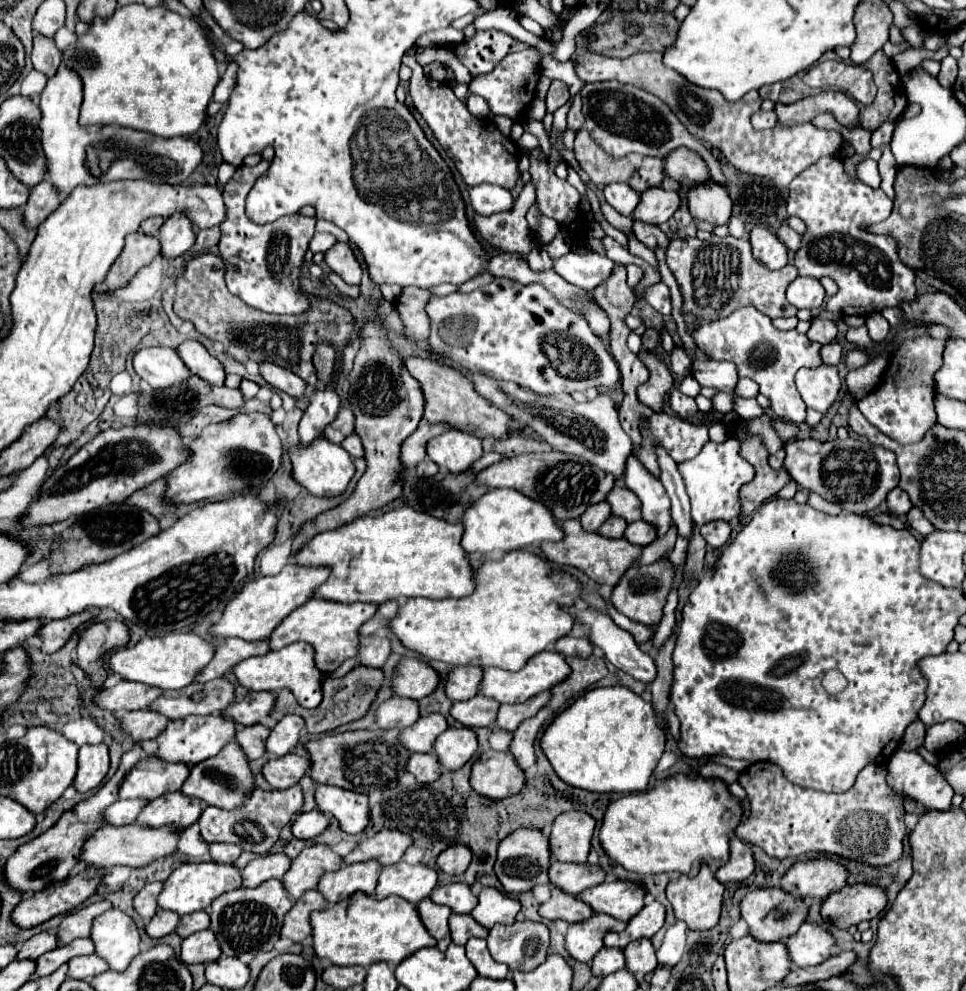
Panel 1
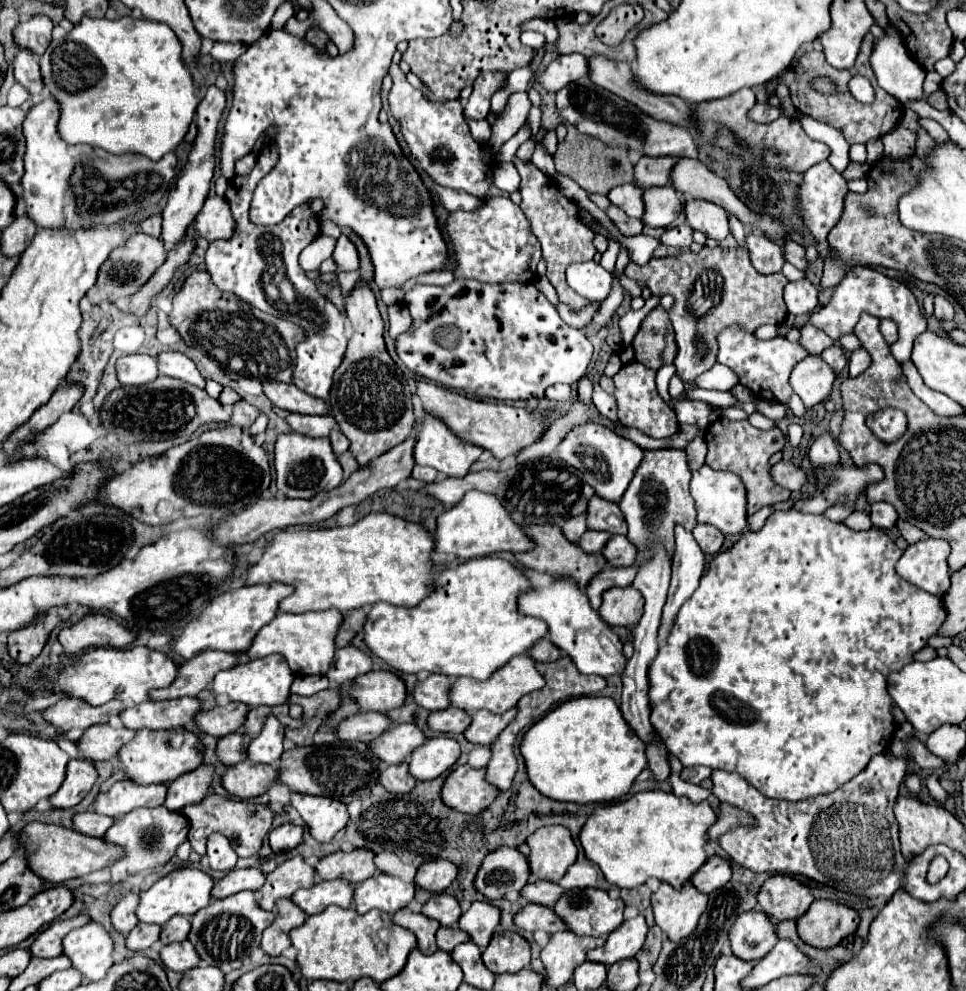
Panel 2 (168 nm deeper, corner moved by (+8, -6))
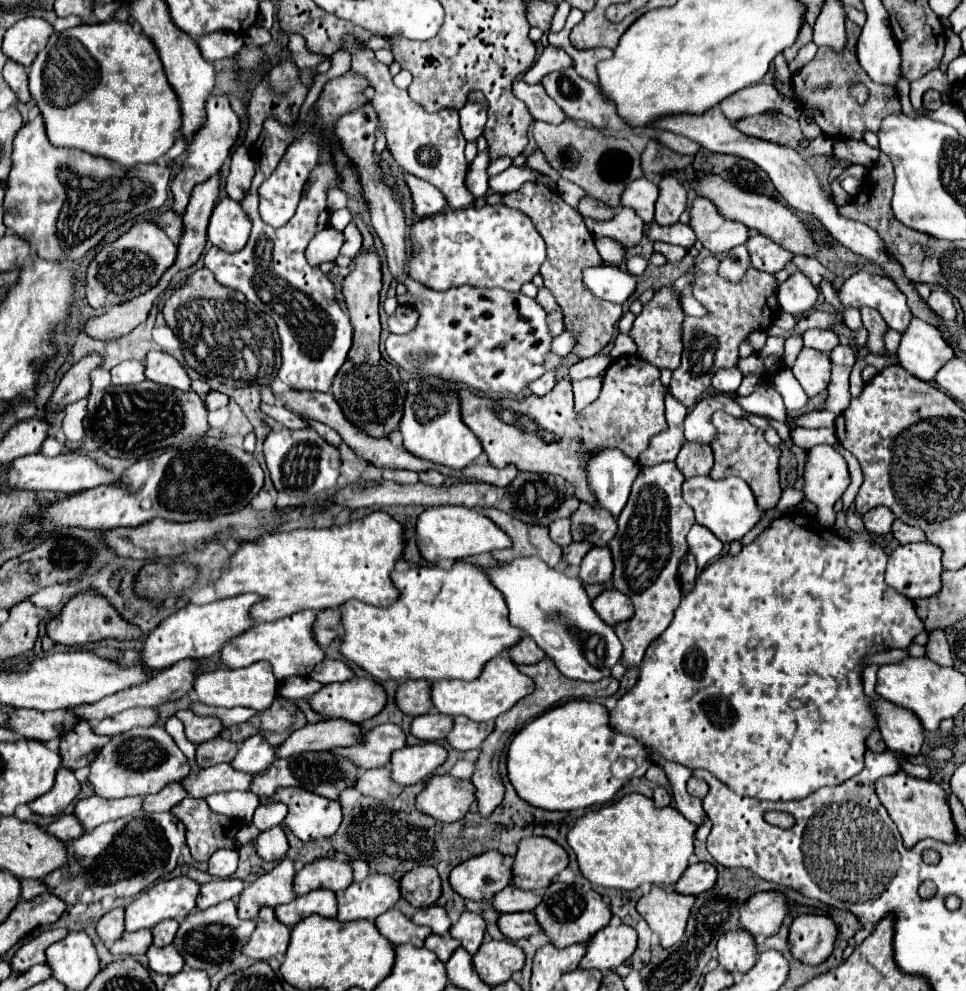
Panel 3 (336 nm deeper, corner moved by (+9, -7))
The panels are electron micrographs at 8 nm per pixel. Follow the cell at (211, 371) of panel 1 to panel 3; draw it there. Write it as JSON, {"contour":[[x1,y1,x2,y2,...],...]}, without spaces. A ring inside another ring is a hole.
{"contour":[[149,352,145,360,145,378,157,382,157,384,167,384,179,390,189,390,191,388,191,378,187,376,185,368,175,360,171,354,165,352]]}

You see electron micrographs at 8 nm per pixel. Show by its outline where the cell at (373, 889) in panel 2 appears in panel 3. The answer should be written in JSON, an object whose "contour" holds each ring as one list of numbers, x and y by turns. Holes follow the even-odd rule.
{"contour":[[369,874,363,882,353,882,345,894,337,894,337,920,375,920,401,898,401,886,387,874]]}

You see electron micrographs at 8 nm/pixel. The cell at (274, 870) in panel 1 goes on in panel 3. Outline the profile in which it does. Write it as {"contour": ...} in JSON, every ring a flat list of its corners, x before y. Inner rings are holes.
{"contour":[[225,878,225,880,211,880,207,884,201,886,201,892,197,896,197,906,201,910,209,908,209,906,215,906,223,900,231,900,231,898,237,898,239,892,245,890,245,880,241,878]]}

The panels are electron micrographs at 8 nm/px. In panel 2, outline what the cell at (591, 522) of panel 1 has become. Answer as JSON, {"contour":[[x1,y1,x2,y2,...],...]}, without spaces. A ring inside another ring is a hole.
{"contour":[[578,515,578,517,570,517,564,525,562,525,562,533,566,535,566,539,570,543,576,543,582,533,586,531,586,517,584,515]]}

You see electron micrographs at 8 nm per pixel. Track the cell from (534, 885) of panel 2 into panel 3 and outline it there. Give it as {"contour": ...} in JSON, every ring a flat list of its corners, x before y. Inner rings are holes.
{"contour":[[511,884,495,894,493,908,499,912,529,912,529,910,537,908,539,898,541,898,539,894,525,892,521,888,513,888,513,884]]}

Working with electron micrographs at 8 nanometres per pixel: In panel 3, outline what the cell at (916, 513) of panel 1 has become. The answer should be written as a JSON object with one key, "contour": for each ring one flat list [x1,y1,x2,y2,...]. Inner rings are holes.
{"contour":[[901,520,893,522,893,536,901,544,911,544,911,542,925,542,925,534,919,528,913,528]]}

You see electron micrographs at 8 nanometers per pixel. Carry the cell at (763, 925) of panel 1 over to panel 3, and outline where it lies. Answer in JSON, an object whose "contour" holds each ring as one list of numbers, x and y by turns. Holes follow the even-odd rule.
{"contour":[[743,928,725,932,721,936,717,942,717,954,719,954,719,964,733,974,737,972,745,974,757,962,755,940]]}

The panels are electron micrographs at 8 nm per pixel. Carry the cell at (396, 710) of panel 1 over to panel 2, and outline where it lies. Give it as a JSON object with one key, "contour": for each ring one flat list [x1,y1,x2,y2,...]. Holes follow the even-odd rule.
{"contour":[[354,713,334,727,334,735,340,741,362,741,368,743,382,735,392,721,382,713]]}

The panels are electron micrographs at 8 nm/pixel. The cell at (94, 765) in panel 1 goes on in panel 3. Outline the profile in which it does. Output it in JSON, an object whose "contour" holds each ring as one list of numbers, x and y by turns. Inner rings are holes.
{"contour":[[59,768,53,790,33,800,29,808,43,816,57,816,63,814,63,810,77,798,79,792,81,792,81,784,75,778,75,774,69,772,69,768]]}

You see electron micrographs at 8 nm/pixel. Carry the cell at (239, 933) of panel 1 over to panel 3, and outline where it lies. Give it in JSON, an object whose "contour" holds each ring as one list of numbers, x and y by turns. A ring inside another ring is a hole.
{"contour":[[225,900,221,904,215,904,207,910,191,912,185,922,181,922,177,936,175,936,175,948,185,958,185,964,189,968,207,970,211,966,227,966,233,962,233,958,241,956,241,948,245,946,245,940,253,934,255,920,241,920,237,916,237,906,233,900]]}

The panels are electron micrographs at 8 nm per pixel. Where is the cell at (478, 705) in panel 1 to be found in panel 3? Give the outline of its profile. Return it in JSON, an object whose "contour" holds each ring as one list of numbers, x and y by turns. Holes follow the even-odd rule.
{"contour":[[429,712,423,716,417,716,411,724,411,734,425,742,435,742,447,738,447,734,453,730,453,718,445,716,441,712]]}

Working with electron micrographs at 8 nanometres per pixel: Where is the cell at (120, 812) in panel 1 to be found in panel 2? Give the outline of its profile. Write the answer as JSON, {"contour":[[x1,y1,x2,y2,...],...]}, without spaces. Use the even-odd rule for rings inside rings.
{"contour":[[84,811,84,813,76,813,72,817,72,823,74,823,74,831,78,831,82,835,102,837,106,833,106,829,114,823,114,819,98,815,94,811]]}

